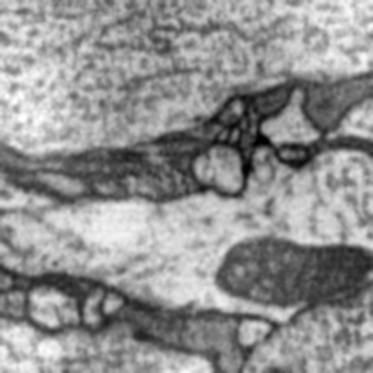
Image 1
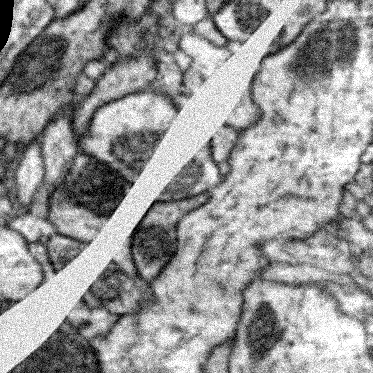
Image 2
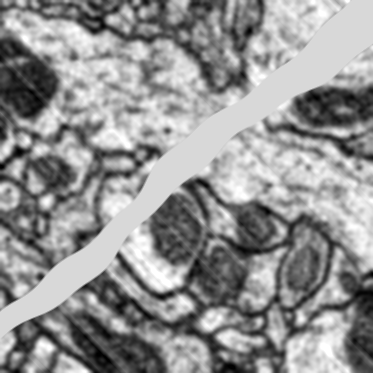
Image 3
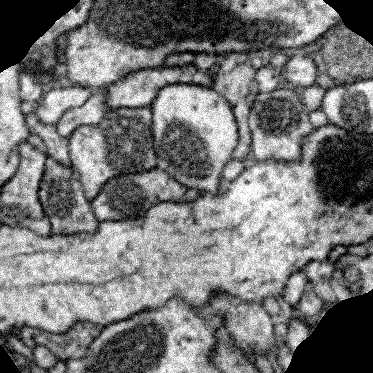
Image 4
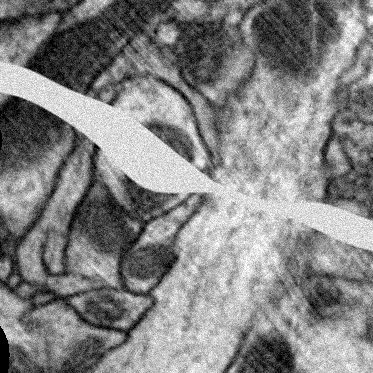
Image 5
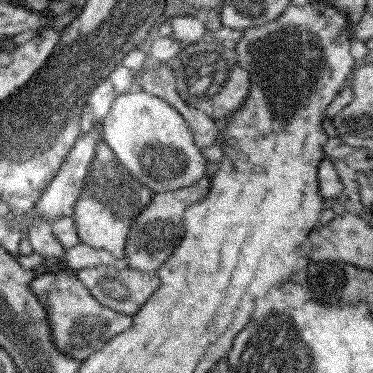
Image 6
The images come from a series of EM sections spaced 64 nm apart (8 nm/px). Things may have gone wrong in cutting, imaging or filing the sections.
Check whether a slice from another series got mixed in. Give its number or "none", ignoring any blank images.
1

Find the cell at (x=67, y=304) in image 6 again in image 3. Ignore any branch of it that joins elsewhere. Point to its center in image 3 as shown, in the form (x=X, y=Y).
(x=342, y=283)

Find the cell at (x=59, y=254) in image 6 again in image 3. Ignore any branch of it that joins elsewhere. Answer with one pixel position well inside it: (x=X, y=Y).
(x=245, y=343)

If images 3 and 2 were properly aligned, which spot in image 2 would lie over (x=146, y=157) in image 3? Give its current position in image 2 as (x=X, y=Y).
(x=222, y=174)

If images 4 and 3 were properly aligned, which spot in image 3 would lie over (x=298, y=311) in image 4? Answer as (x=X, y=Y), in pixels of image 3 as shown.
(x=165, y=10)

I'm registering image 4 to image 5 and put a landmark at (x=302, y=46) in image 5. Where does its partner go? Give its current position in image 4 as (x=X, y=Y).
(x=342, y=191)

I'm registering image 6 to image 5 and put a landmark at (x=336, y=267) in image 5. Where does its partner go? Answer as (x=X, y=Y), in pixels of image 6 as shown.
(x=340, y=253)

